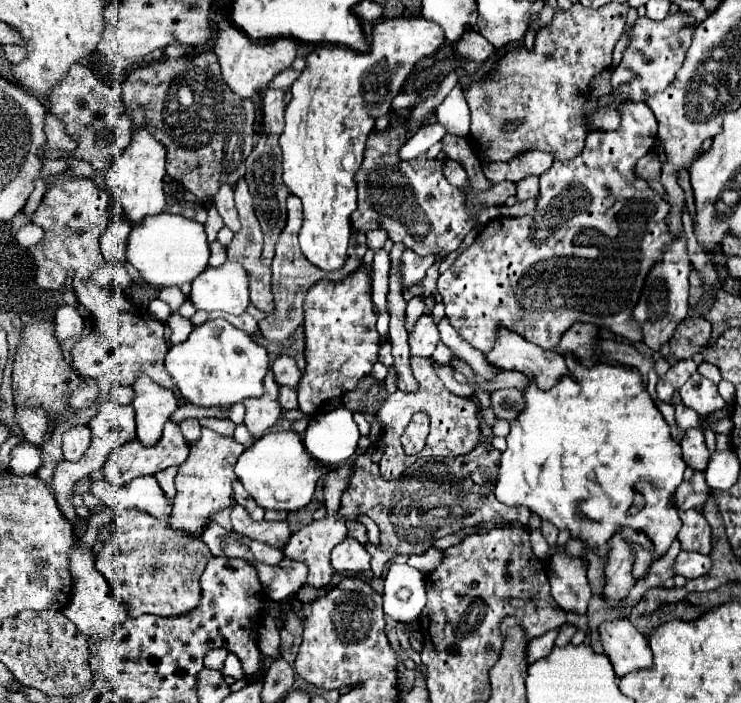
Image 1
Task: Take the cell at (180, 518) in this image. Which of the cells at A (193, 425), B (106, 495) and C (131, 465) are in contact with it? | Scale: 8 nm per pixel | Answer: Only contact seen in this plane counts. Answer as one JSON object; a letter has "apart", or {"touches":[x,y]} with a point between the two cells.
{"A":{"touches":[199,436]},"B":{"touches":[171,511]},"C":{"touches":[187,456]}}

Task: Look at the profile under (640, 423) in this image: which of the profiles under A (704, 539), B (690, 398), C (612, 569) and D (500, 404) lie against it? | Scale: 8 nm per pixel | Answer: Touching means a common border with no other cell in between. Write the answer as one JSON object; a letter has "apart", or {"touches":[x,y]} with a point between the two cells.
{"A":{"touches":[679,520]},"B":"apart","C":{"touches":[636,548]},"D":{"touches":[521,409]}}

